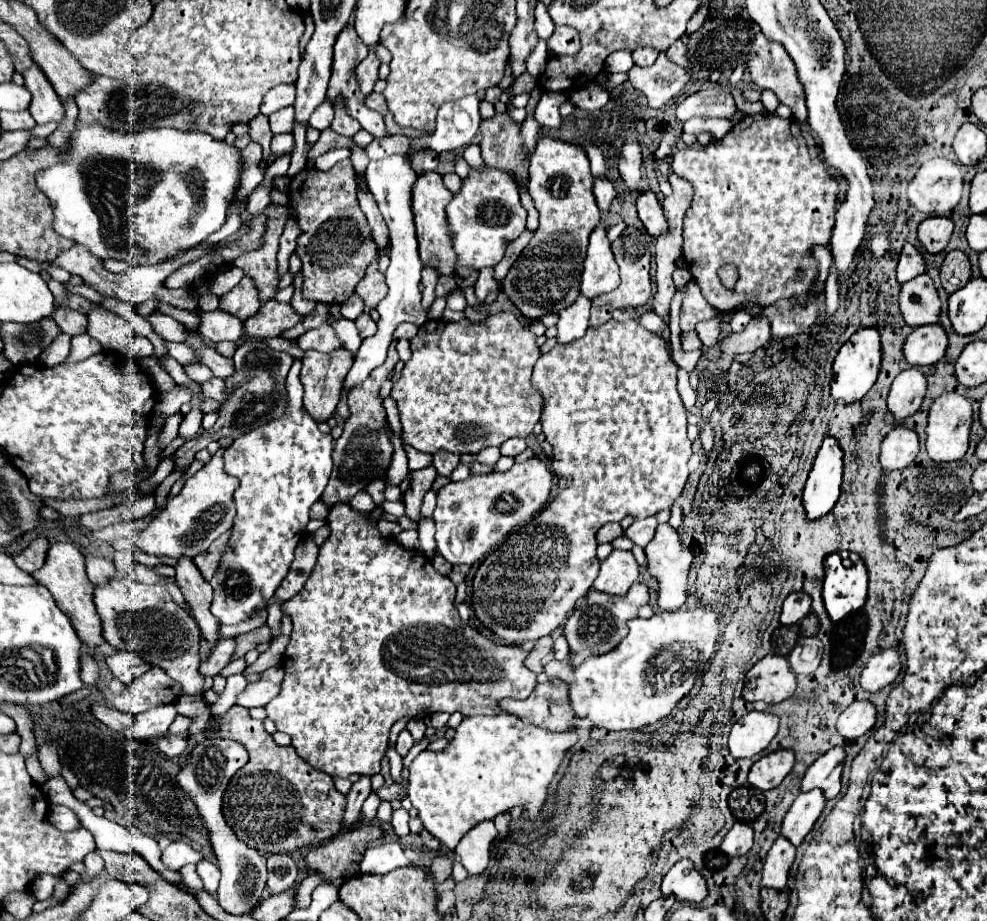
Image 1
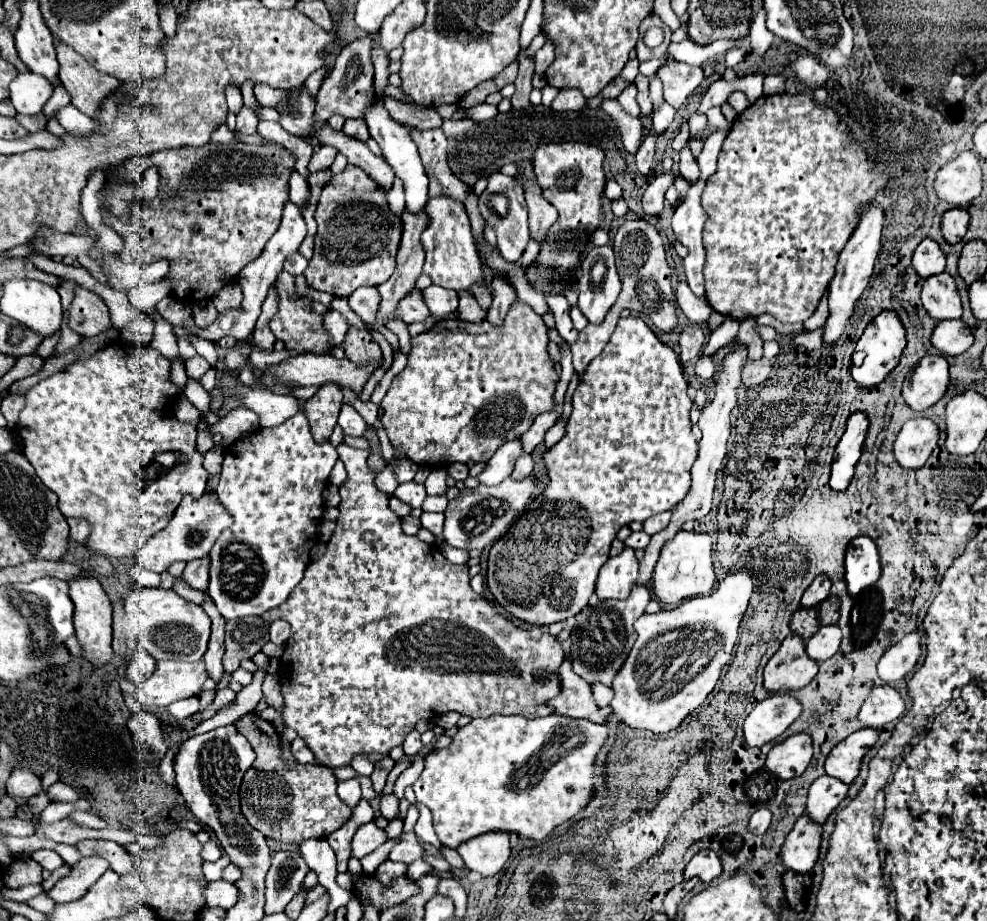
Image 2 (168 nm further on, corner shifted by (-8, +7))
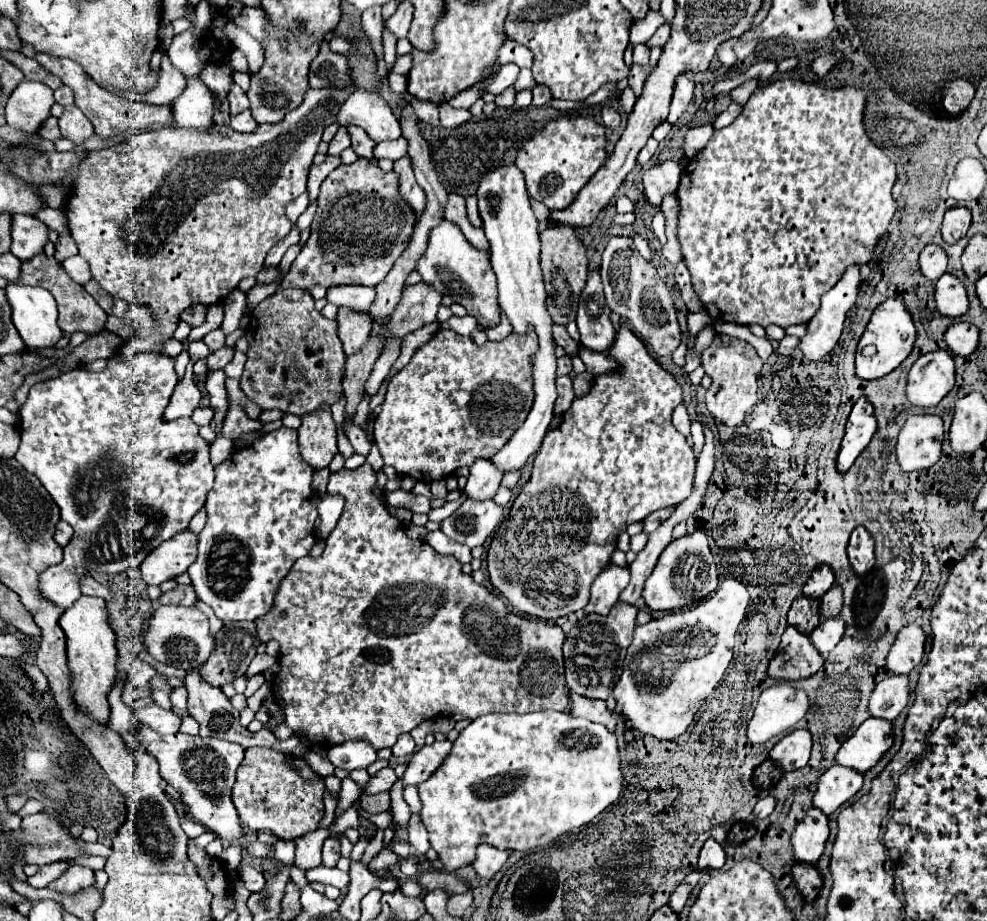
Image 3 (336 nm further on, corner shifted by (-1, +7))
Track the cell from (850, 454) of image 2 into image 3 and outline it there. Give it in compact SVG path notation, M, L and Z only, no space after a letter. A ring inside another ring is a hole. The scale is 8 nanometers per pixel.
M861 397L853 405L853 411L847 421L845 437L843 437L839 455L837 455L837 469L839 471L847 471L853 465L853 461L859 457L859 453L873 439L875 431L877 431L877 419L875 419L873 405L869 403L867 397Z

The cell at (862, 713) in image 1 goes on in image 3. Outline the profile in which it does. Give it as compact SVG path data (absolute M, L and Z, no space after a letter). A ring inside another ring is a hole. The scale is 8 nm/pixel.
M891 675L881 683L877 683L877 687L873 689L869 711L873 717L883 717L893 721L907 707L907 703L909 703L909 677Z

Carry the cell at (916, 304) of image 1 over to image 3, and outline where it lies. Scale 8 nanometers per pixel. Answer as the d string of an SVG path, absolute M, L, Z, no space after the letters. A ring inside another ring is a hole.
M949 273L939 277L935 301L937 301L937 309L947 317L961 317L969 309L969 297L965 285Z

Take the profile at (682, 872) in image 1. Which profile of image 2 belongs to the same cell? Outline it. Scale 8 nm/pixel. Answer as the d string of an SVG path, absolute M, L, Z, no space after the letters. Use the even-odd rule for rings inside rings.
M698 851L690 863L684 867L682 877L688 881L692 877L698 877L704 883L712 883L714 879L718 879L722 873L722 865L720 859L714 851Z

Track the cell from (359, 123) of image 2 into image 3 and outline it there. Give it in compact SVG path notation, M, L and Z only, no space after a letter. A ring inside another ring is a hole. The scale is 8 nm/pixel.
M347 127L349 129L349 135L351 135L351 141L353 141L353 149L359 157L363 159L375 159L373 157L373 147L375 147L375 141L369 139L369 135L363 131L363 129L357 129L357 127Z

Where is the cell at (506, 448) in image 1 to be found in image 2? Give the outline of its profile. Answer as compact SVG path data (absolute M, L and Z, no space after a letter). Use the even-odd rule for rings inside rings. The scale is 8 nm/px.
M512 439L506 441L488 461L488 467L480 473L480 483L484 485L498 485L502 479L506 479L512 469L516 459L522 455L522 441L520 439Z

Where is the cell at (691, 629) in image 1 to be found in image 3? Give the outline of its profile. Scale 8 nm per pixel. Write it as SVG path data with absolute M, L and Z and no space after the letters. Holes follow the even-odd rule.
M725 579L707 599L697 605L679 609L677 613L667 613L651 619L647 625L635 627L633 643L627 649L623 663L623 675L613 689L616 699L614 712L621 713L641 733L657 739L671 741L681 737L693 723L695 713L705 703L709 693L723 679L723 673L733 659L735 633L745 619L749 601L751 599L743 583ZM675 631L709 631L709 639L703 645L707 653L695 659L683 657L683 645L671 641L671 633Z

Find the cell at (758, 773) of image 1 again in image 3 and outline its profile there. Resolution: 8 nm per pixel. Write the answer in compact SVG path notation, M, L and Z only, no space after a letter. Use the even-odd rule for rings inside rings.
M797 729L785 735L771 749L771 759L779 763L785 771L795 771L809 761L809 753L811 753L811 733L807 729Z

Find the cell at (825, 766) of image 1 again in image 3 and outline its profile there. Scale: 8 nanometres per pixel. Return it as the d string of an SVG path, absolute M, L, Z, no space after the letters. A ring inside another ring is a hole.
M871 717L855 731L853 737L841 745L835 763L849 765L857 771L869 771L889 751L893 739L893 723L887 719Z

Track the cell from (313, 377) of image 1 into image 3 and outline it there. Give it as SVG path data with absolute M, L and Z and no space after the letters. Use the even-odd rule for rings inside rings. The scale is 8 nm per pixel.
M321 409L321 413L313 413L313 417L303 417L297 433L301 457L313 465L313 469L329 467L331 459L337 455L337 425L331 411Z

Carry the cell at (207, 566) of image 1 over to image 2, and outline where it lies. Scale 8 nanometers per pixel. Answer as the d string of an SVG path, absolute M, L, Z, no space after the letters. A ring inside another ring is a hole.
M202 557L202 559L196 559L196 561L188 561L182 577L194 589L206 591L208 589L208 577L210 577L208 571L210 571L210 557Z

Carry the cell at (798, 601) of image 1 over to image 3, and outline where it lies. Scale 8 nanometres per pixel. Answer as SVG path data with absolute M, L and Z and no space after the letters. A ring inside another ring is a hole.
M819 565L813 569L811 577L807 579L803 593L807 597L821 597L833 585L833 581L835 581L833 569L829 569L829 565Z

